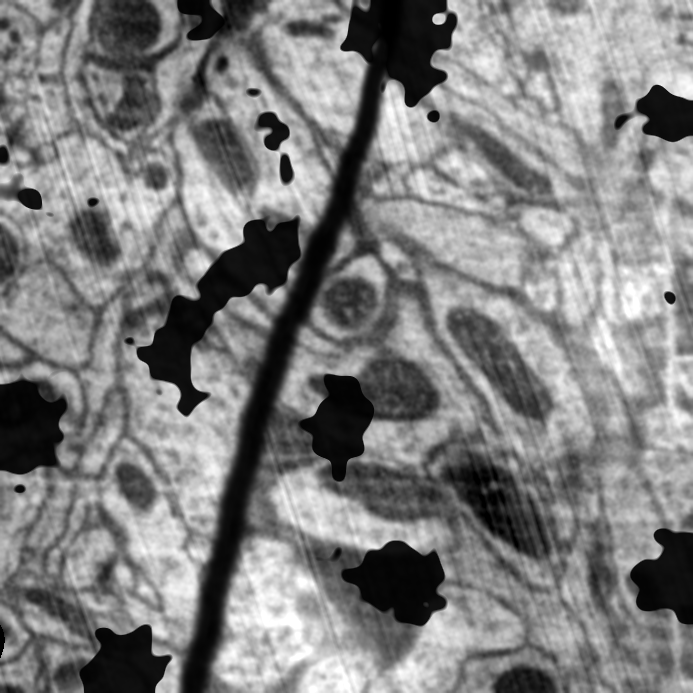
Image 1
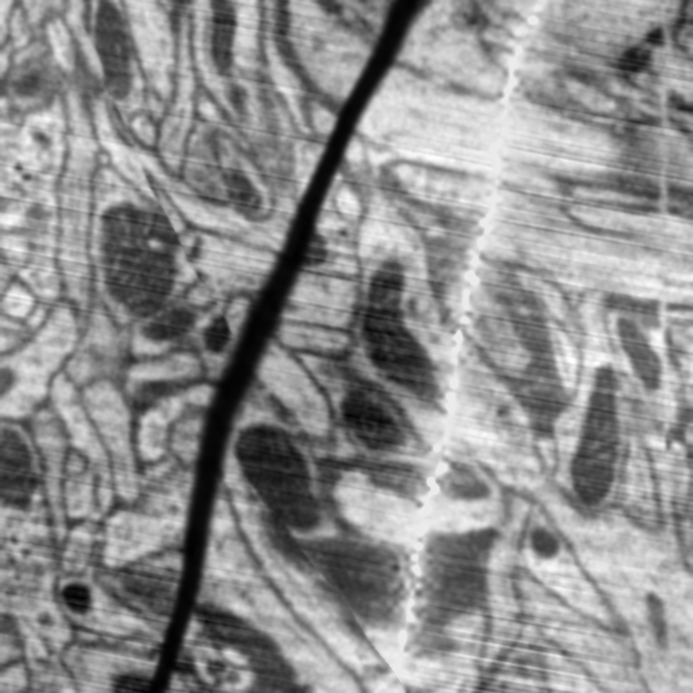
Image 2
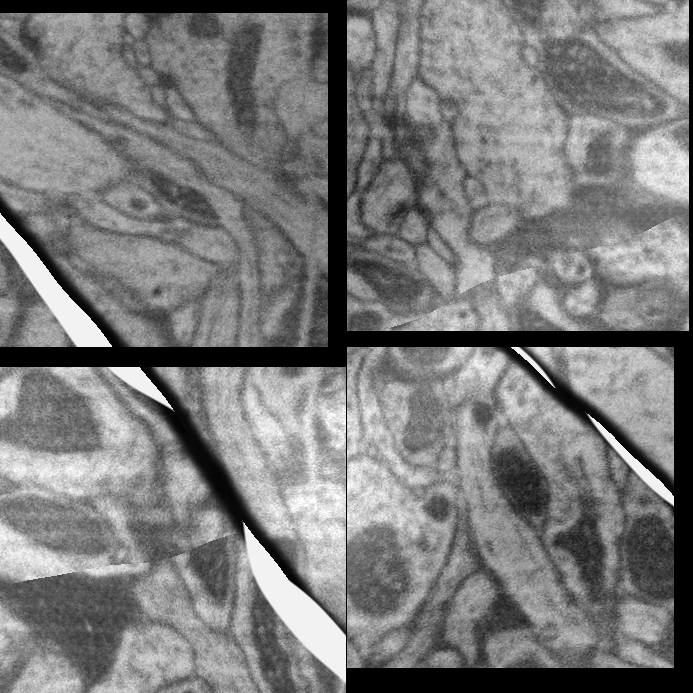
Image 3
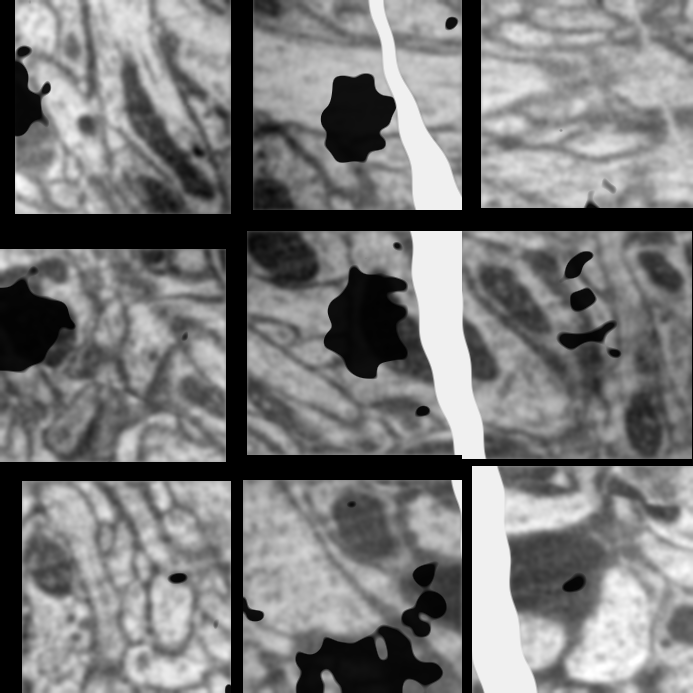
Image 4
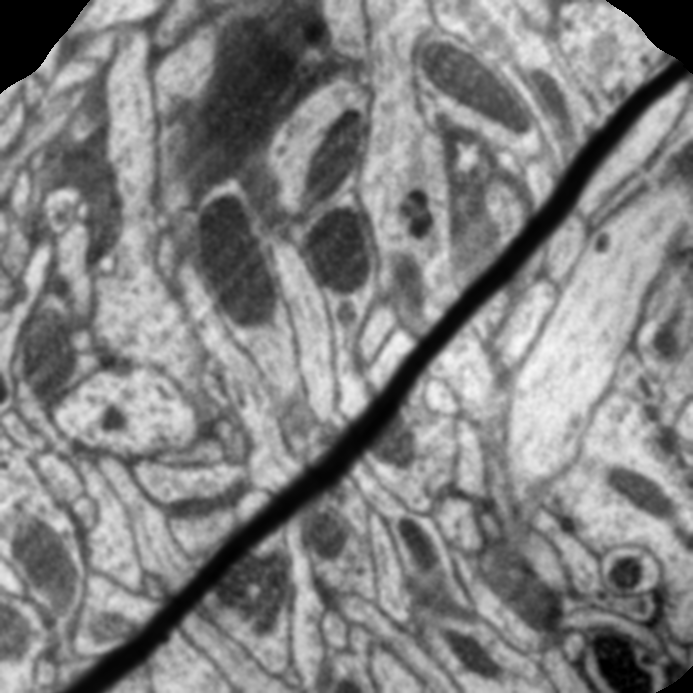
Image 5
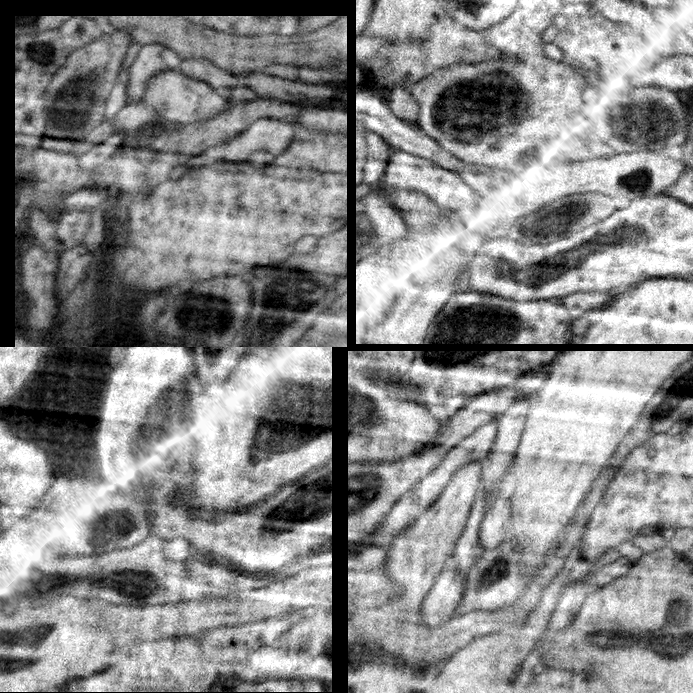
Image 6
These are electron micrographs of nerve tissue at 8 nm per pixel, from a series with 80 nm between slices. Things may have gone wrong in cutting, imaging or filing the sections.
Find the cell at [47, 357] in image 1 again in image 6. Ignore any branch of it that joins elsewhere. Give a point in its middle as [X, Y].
[421, 39]

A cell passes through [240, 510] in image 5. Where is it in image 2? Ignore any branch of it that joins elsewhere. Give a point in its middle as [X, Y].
[222, 336]

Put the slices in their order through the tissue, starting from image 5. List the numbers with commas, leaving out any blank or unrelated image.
5, 2, 4, 6, 3, 1

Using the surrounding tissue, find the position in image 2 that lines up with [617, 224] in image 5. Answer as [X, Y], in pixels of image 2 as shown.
[608, 180]

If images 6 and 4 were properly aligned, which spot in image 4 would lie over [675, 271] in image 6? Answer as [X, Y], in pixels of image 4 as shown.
[161, 61]

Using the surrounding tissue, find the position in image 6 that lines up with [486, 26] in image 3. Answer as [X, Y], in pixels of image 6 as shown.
[338, 203]

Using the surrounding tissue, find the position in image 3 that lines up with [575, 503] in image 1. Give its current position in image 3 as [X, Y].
[222, 528]

